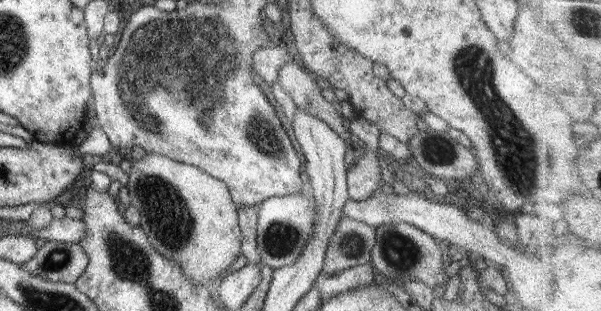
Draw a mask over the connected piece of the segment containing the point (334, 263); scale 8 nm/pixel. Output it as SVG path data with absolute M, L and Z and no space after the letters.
M351 219L339 221L329 238L321 272L337 275L348 268L369 264L375 240L374 229L369 225Z

